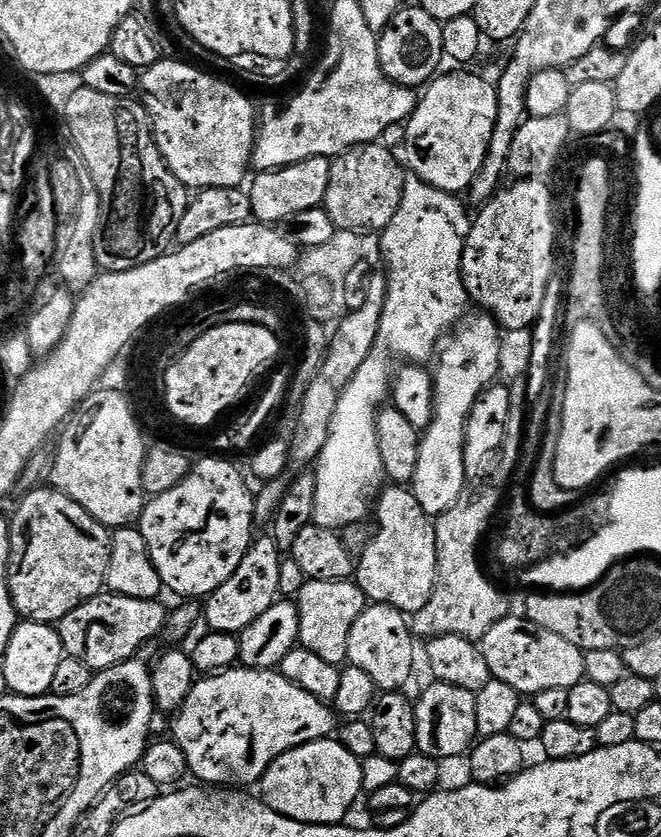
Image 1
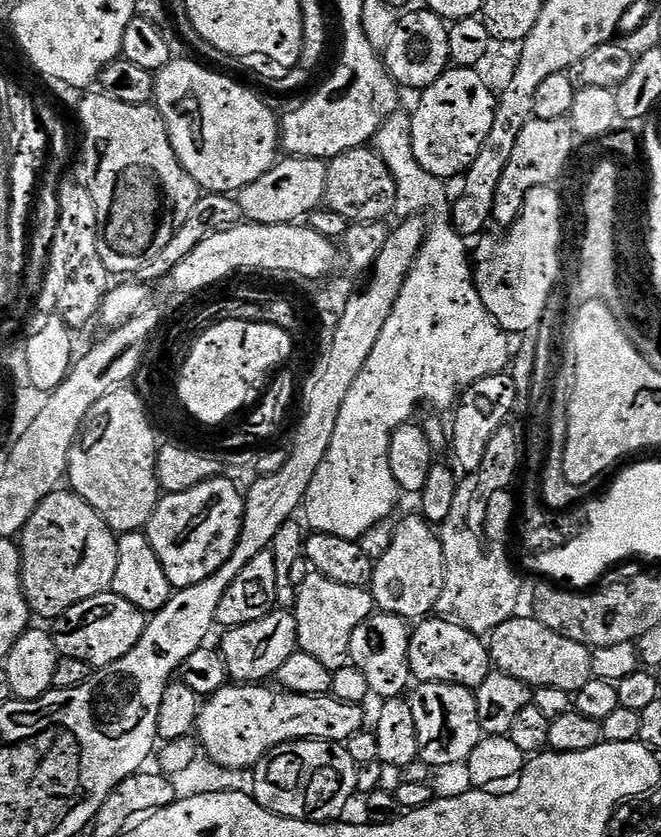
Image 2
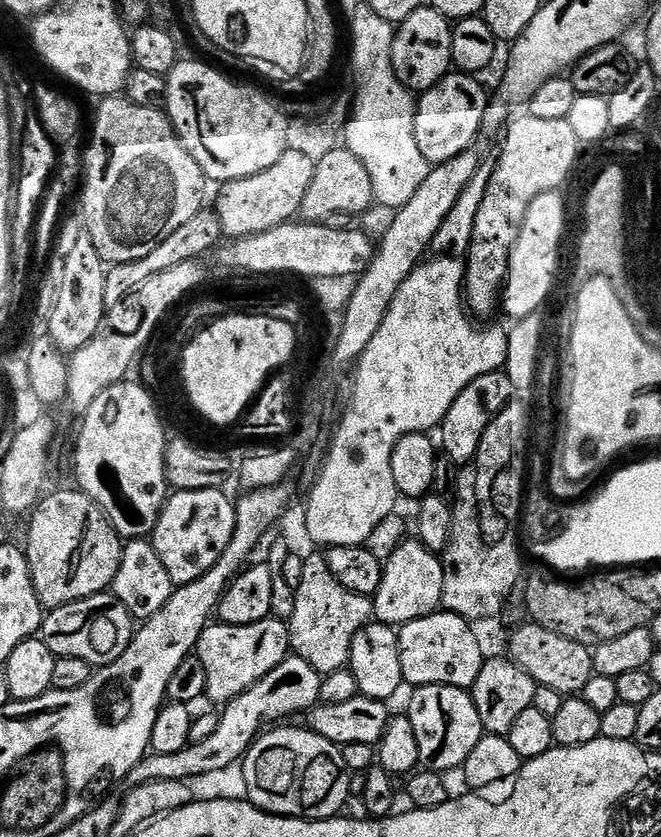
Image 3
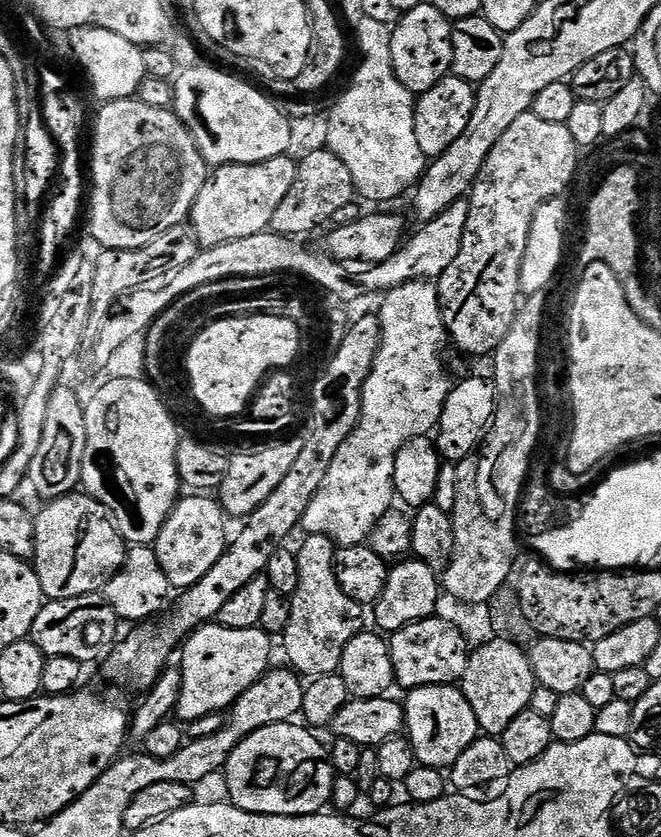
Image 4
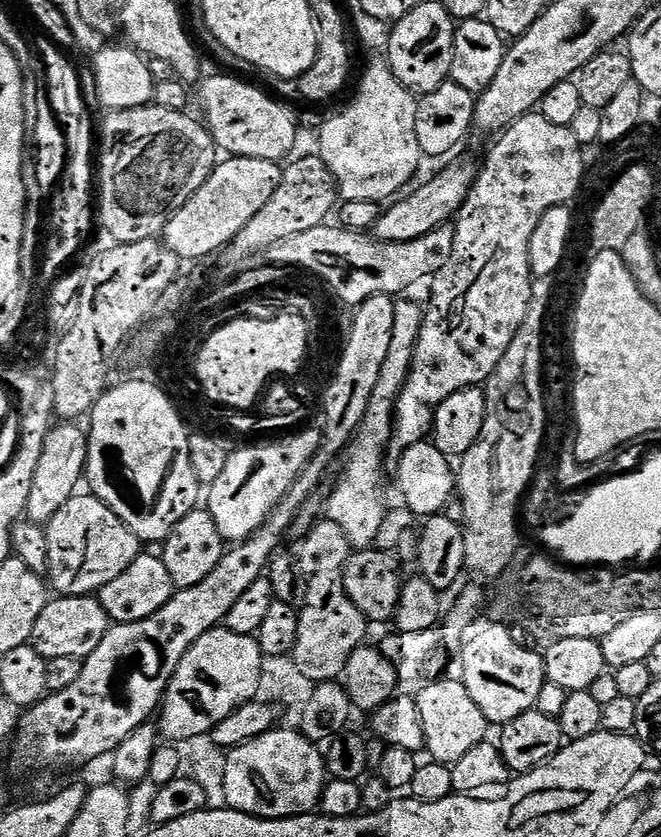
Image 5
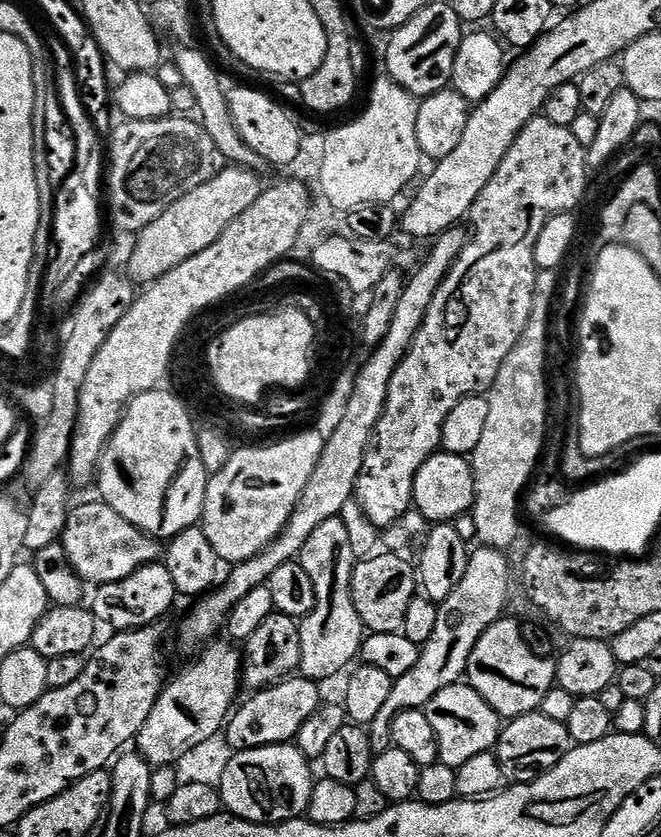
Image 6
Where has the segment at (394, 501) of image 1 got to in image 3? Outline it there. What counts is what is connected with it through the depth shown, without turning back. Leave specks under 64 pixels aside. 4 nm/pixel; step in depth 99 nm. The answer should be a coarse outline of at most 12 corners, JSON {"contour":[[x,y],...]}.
{"contour":[[419,539],[383,565],[371,597],[399,626],[441,607],[444,565]]}

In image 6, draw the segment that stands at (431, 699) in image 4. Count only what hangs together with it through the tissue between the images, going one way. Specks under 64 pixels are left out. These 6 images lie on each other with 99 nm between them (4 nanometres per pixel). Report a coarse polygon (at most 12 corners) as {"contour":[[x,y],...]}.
{"contour":[[472,689],[427,704],[439,763],[457,769],[495,749],[502,717]]}

